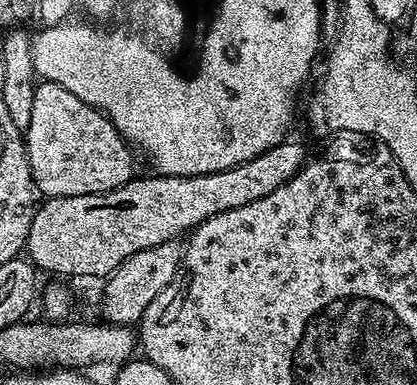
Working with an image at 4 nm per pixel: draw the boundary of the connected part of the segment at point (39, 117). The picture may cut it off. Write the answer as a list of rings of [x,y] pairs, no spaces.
[[[39,81],[35,85],[32,121],[24,131],[24,141],[34,189],[46,198],[103,194],[120,188],[136,174],[135,151],[115,123],[103,111],[84,104],[84,100],[55,82]]]

